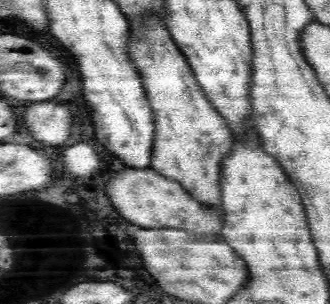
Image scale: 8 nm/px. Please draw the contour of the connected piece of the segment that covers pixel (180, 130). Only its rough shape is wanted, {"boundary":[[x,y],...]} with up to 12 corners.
{"boundary":[[165,24],[131,33],[151,167],[224,213],[234,135]]}

